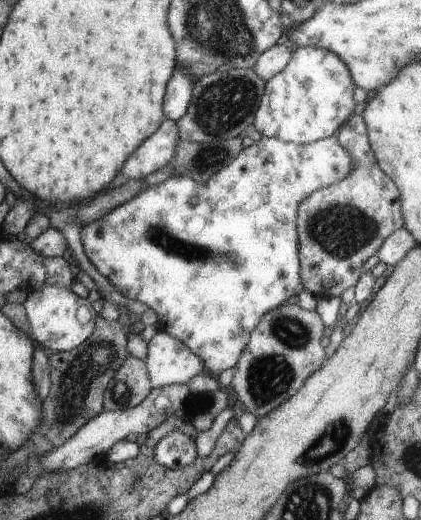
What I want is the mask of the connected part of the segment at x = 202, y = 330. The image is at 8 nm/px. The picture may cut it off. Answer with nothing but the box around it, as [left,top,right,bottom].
[79,134,353,377]

